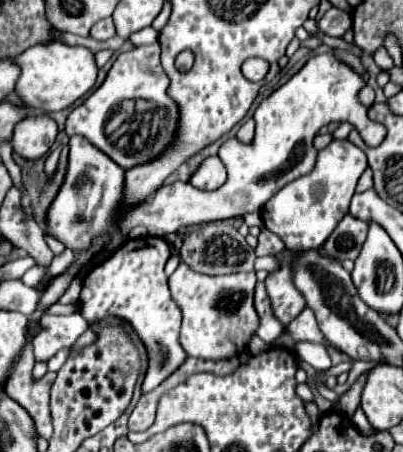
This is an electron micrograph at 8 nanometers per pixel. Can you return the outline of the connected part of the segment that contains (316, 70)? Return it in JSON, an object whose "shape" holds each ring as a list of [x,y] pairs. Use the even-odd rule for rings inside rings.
{"shape":[[[334,54],[312,56],[302,70],[298,70],[274,94],[264,98],[256,108],[254,144],[246,146],[236,138],[230,138],[220,146],[218,154],[224,154],[228,170],[228,180],[220,188],[206,192],[196,190],[188,182],[174,182],[160,186],[148,202],[140,202],[126,210],[122,210],[126,170],[102,150],[92,146],[86,138],[74,136],[70,138],[64,182],[46,212],[46,234],[70,250],[88,250],[88,246],[92,246],[92,238],[100,238],[104,230],[112,230],[108,246],[96,254],[98,260],[102,254],[110,254],[122,246],[130,230],[136,226],[144,226],[150,236],[166,236],[188,226],[258,212],[282,186],[310,174],[312,166],[316,166],[318,150],[314,148],[314,138],[322,126],[330,122],[350,122],[358,128],[368,146],[378,146],[382,142],[384,126],[372,122],[366,114],[368,108],[364,108],[356,98],[362,86],[362,78],[350,66],[338,62]]]}

